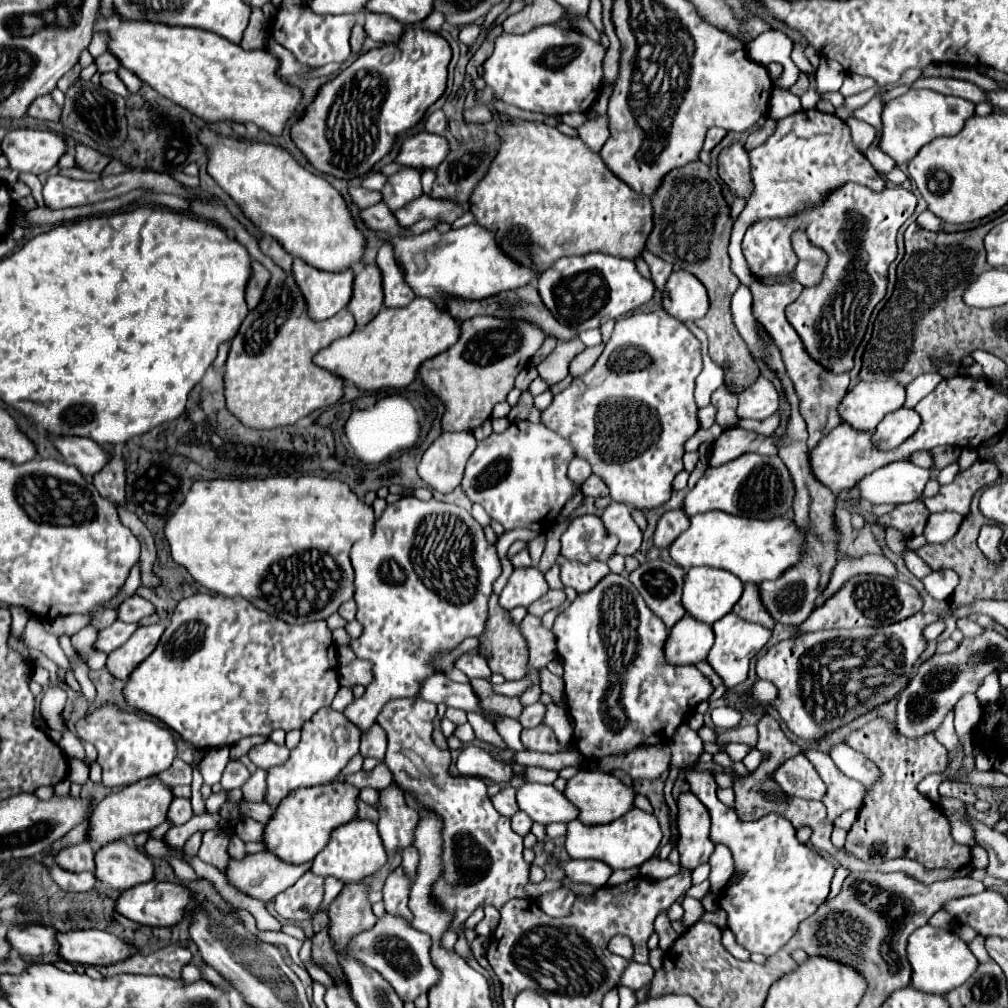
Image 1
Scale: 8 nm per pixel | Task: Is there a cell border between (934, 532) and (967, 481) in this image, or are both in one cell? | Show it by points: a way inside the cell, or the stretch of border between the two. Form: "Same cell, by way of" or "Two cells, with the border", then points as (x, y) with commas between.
Two cells, with the border (931, 513), (942, 513), (945, 511), (952, 511), (958, 512), (958, 514), (961, 514), (964, 517)

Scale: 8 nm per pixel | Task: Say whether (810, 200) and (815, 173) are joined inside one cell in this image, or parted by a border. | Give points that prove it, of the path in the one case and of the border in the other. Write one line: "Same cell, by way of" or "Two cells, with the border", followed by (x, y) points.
Same cell, by way of (811, 187)

